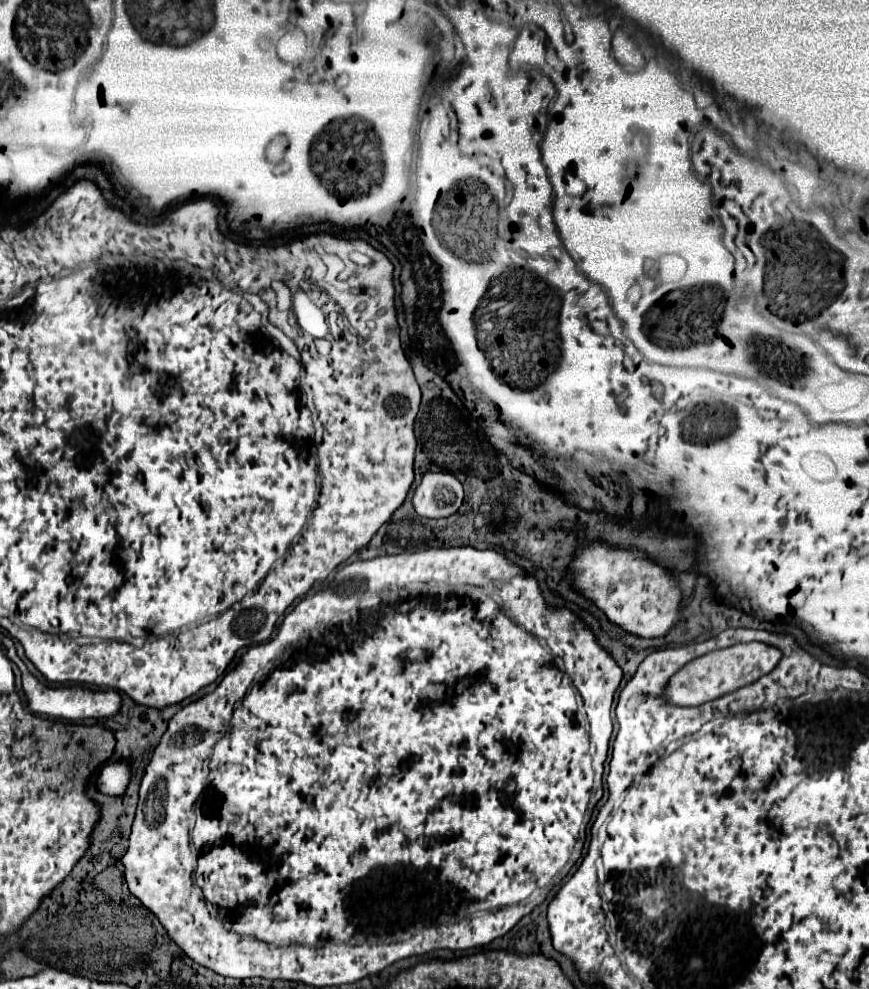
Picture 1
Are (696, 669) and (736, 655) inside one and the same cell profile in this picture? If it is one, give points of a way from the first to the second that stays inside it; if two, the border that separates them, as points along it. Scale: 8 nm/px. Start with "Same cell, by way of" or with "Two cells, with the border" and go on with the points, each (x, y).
Same cell, by way of (716, 660)

